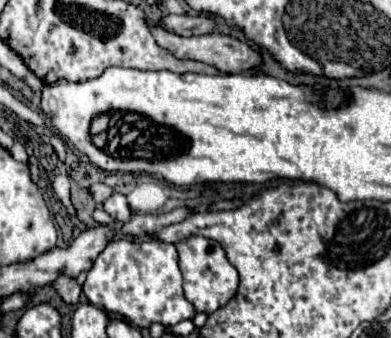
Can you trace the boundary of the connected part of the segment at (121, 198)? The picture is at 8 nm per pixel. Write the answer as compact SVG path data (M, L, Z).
M113 193L105 203L103 203L103 209L115 217L117 221L127 221L131 217L131 209L129 209L129 203L125 199L125 195L121 193Z

